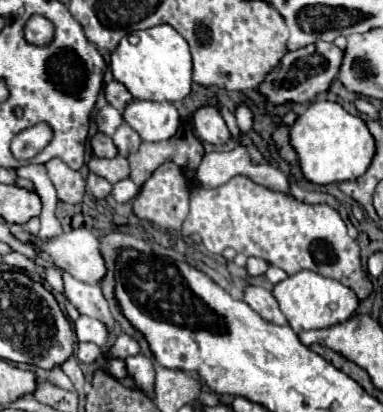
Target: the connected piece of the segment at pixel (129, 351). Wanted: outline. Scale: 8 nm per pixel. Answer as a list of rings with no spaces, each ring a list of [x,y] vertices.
[[[120,332],[114,348],[110,350],[110,358],[122,358],[122,360],[124,360],[126,356],[134,356],[134,354],[138,354],[138,352],[140,352],[138,342],[136,342],[132,336]]]

